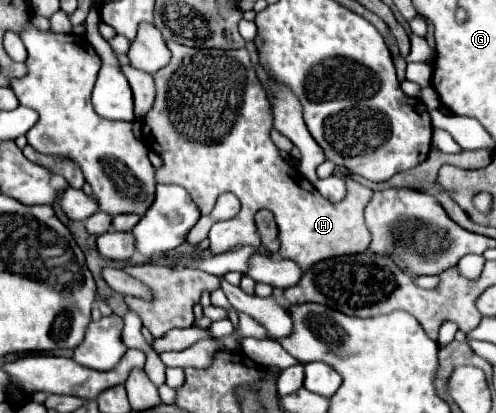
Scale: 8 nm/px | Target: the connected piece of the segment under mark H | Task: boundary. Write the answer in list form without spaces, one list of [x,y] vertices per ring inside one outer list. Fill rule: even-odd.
[[[167,41],[167,47],[171,51],[171,63],[161,71],[157,71],[155,75],[157,99],[153,109],[143,119],[143,141],[151,151],[155,151],[163,159],[163,165],[155,171],[157,183],[173,183],[185,187],[193,197],[193,201],[199,205],[203,215],[213,211],[215,201],[221,193],[229,191],[239,197],[241,211],[233,219],[219,221],[211,227],[209,251],[213,253],[231,251],[233,247],[241,247],[243,243],[259,245],[255,213],[259,209],[269,209],[275,215],[279,227],[279,241],[281,241],[279,255],[305,267],[305,271],[311,269],[315,263],[331,257],[363,253],[369,247],[371,239],[369,229],[365,227],[363,209],[369,203],[373,191],[353,179],[345,179],[347,197],[339,203],[331,203],[301,173],[297,173],[287,161],[283,161],[279,149],[271,141],[271,127],[273,127],[271,105],[267,101],[261,83],[257,83],[257,75],[249,61],[247,49],[235,51],[193,49],[179,45],[175,41]]]

